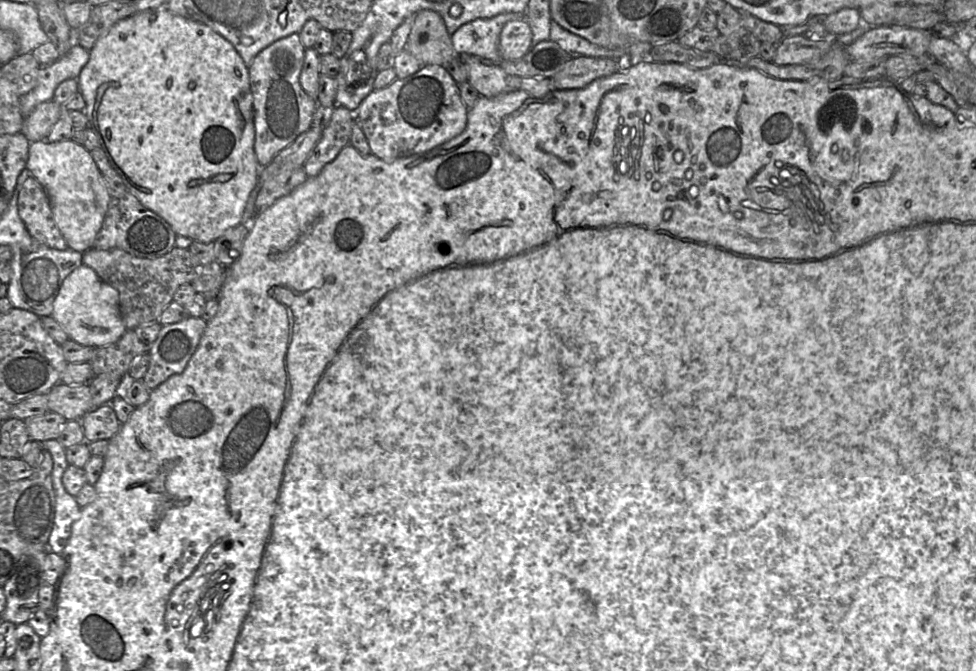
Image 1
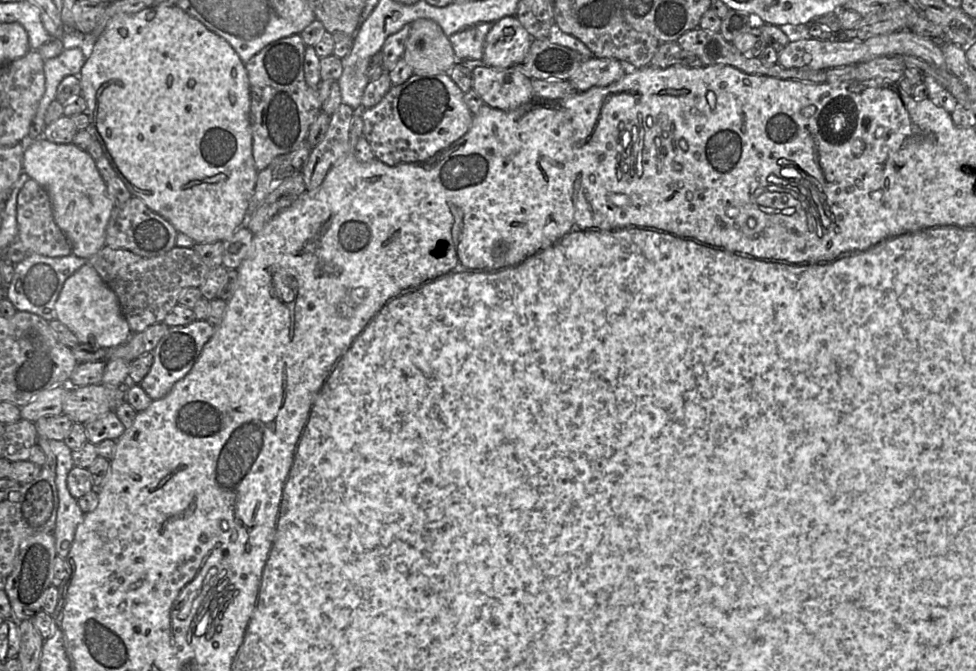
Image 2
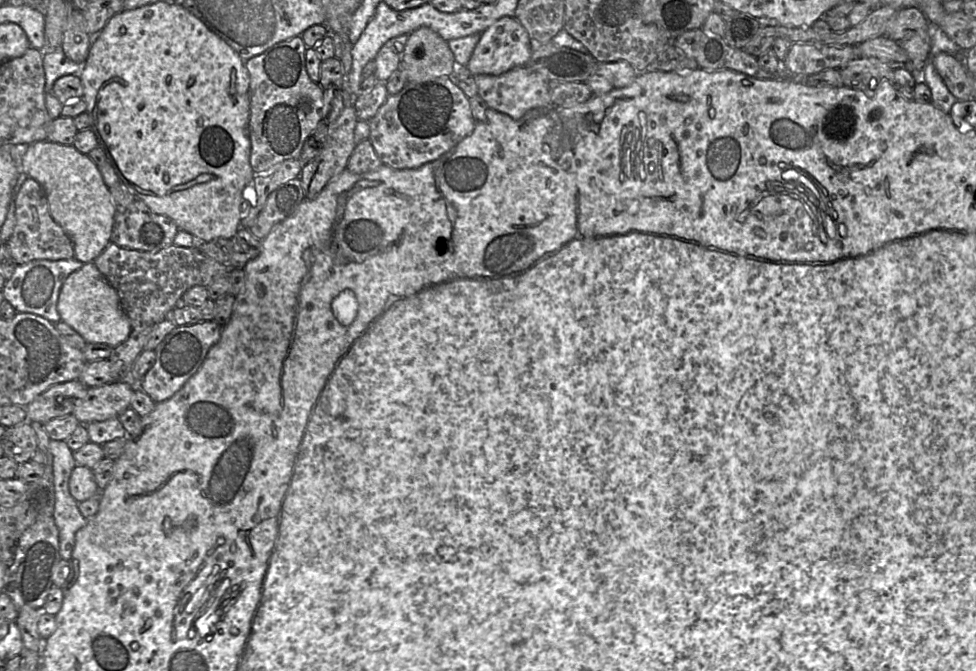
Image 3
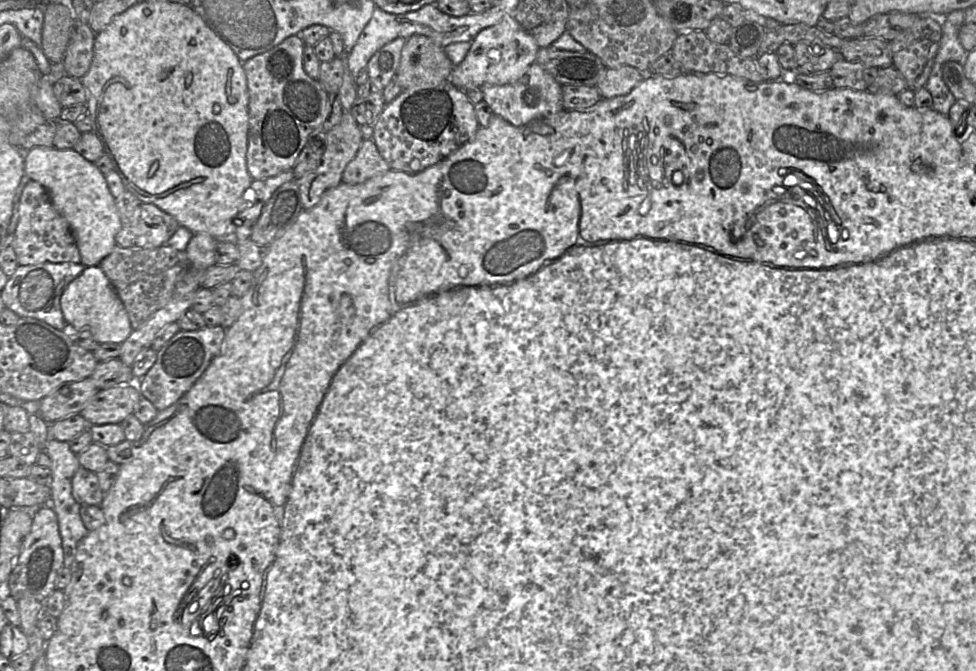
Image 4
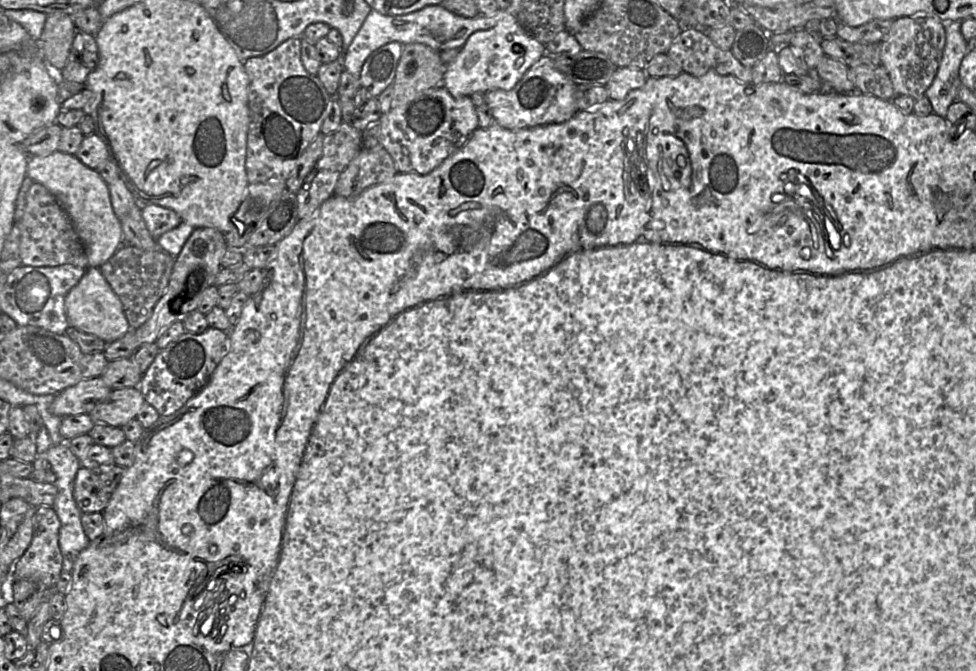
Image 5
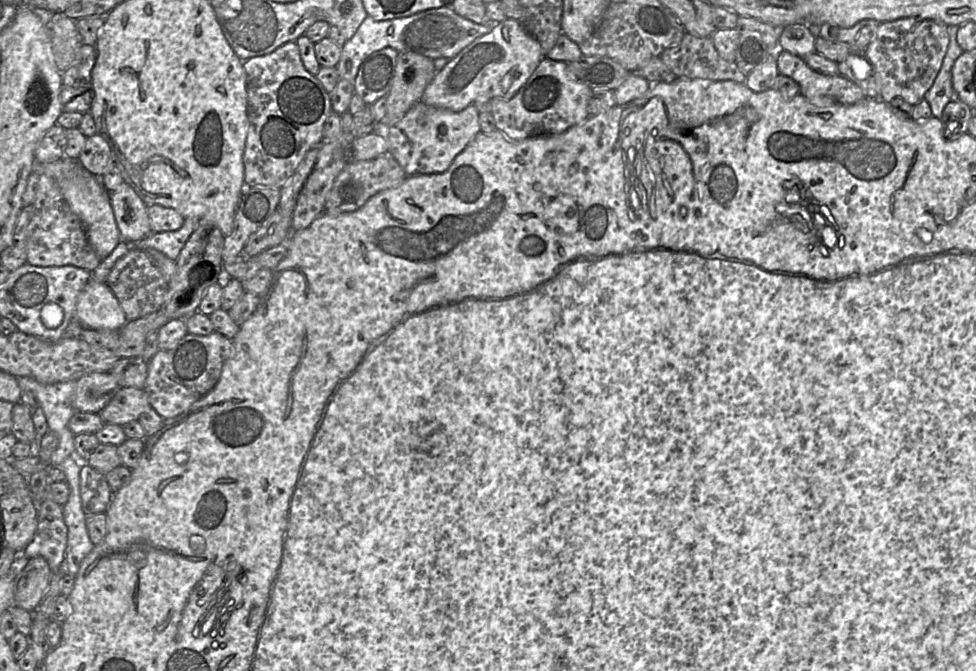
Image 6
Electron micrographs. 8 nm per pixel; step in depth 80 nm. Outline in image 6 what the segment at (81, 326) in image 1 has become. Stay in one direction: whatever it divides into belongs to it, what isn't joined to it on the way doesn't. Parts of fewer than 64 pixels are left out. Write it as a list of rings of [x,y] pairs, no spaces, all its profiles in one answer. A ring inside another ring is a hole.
[[[92,278],[77,298],[75,320],[93,330],[120,330],[128,322],[108,284]]]

